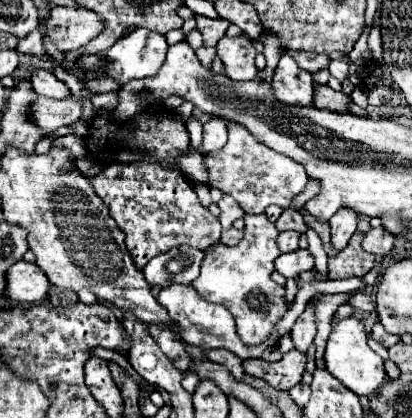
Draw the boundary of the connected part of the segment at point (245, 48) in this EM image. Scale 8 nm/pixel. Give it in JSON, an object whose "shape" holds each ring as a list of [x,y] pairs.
{"shape":[[[248,35],[238,37],[222,37],[216,45],[218,57],[226,67],[226,75],[234,81],[252,81],[258,77],[258,69],[254,65],[256,49]]]}

